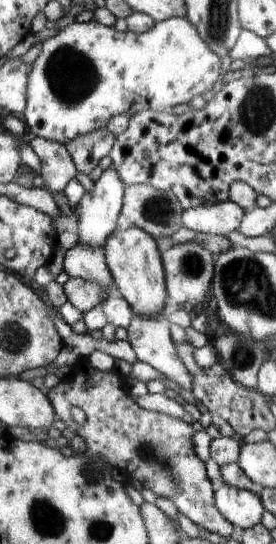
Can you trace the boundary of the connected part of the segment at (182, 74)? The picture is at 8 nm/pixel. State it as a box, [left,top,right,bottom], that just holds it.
[24,17,221,145]

